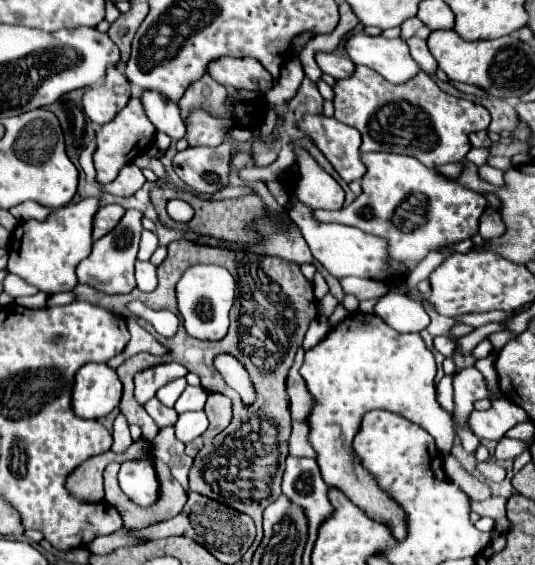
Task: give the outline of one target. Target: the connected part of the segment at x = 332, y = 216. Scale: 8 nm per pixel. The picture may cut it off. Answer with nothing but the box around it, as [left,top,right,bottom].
[315,153,487,269]

